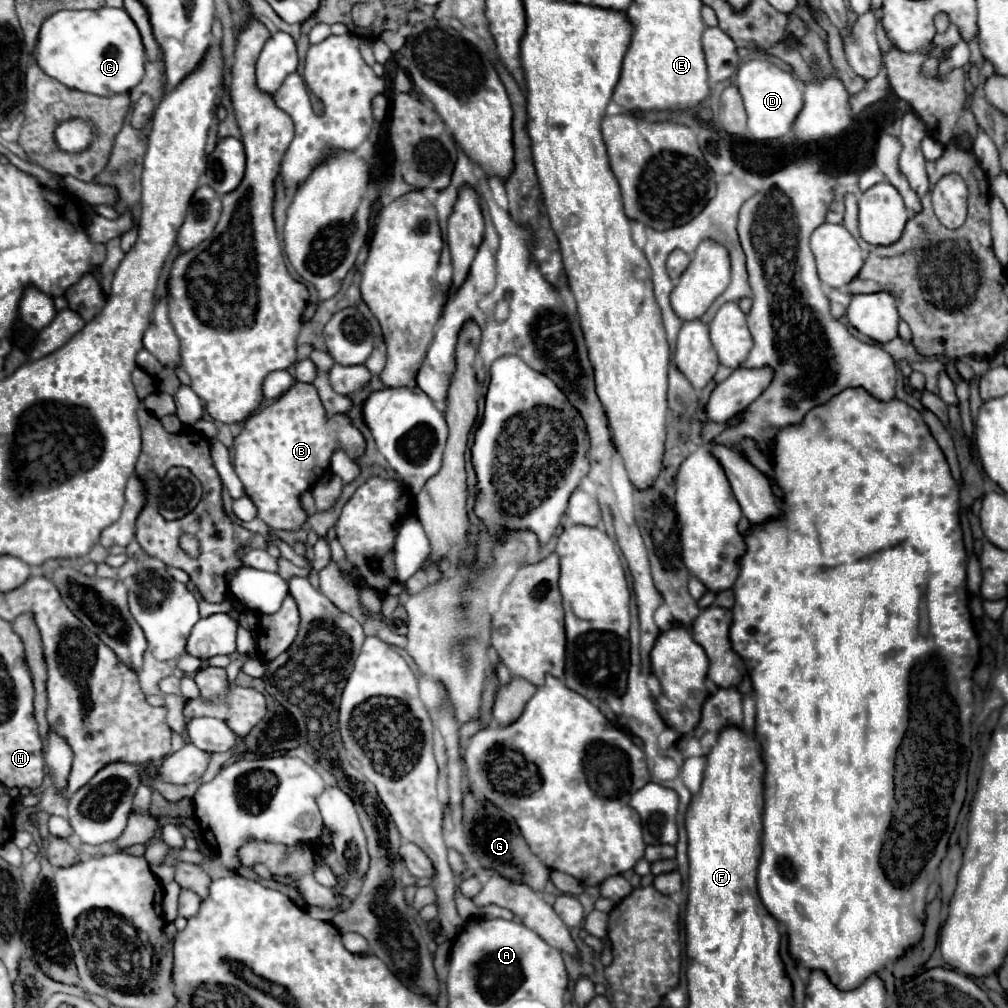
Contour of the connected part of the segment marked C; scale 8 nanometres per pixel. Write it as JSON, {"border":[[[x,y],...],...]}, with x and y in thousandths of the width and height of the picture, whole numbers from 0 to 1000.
{"border":[[[123,8],[62,10],[52,14],[40,28],[34,48],[38,65],[67,87],[95,95],[111,95],[131,89],[143,75],[145,50],[141,36]]]}

